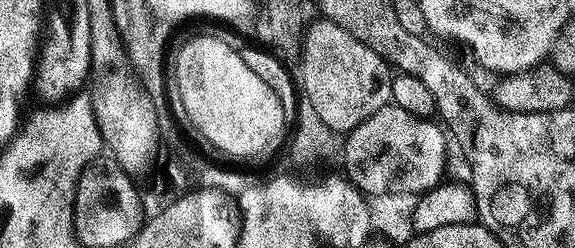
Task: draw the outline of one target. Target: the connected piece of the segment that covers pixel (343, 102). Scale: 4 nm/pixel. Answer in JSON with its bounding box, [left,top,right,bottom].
[299,18,393,134]

